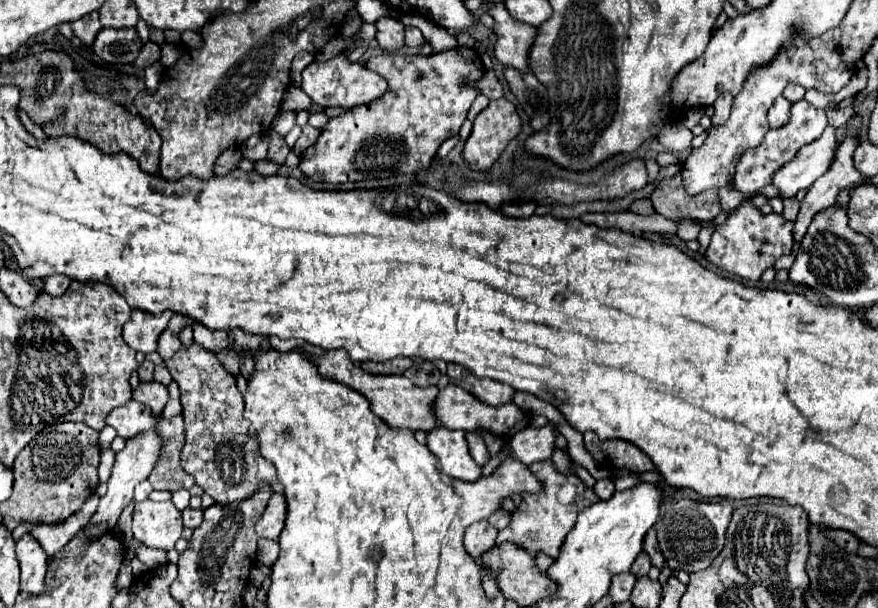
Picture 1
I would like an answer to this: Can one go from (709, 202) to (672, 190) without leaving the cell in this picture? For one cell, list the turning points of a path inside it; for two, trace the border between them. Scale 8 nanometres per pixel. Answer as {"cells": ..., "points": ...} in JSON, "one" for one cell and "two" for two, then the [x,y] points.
{"cells":"one","points":[[692,199]]}

